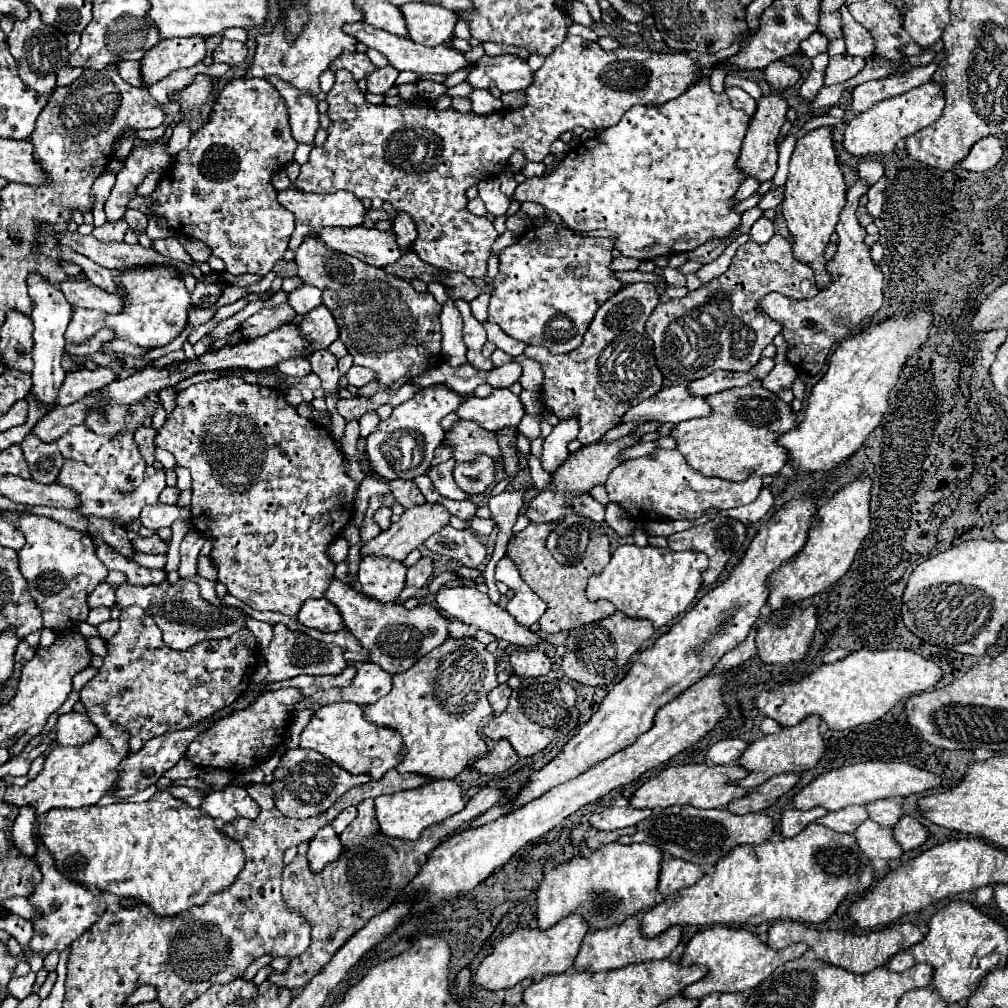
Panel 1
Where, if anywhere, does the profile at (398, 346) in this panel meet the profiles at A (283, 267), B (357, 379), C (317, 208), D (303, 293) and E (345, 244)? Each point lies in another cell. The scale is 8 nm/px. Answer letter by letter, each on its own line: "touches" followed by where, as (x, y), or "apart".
A: touches (296, 266)
B: touches (368, 368)
C: touches (303, 239)
D: touches (316, 287)
E: touches (347, 253)

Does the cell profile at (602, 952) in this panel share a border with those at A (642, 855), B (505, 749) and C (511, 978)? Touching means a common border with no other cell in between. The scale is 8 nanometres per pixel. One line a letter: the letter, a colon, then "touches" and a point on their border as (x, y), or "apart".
A: touches (612, 925)
B: apart
C: touches (579, 950)

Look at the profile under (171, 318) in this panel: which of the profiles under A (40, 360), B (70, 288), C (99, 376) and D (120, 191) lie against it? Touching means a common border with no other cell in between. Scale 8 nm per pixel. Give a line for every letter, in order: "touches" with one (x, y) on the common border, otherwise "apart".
A: touches (69, 321)
B: touches (100, 309)
C: apart
D: apart

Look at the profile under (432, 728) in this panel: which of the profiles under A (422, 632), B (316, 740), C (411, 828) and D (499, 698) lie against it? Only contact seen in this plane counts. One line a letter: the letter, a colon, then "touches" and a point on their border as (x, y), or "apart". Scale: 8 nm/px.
A: touches (421, 657)
B: touches (391, 729)
C: touches (441, 778)
D: touches (489, 700)

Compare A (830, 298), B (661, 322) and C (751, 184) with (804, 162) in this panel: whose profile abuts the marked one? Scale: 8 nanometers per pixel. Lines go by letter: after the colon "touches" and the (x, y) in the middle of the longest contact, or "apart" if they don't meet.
A: touches (842, 209)
B: touches (806, 264)
C: apart

